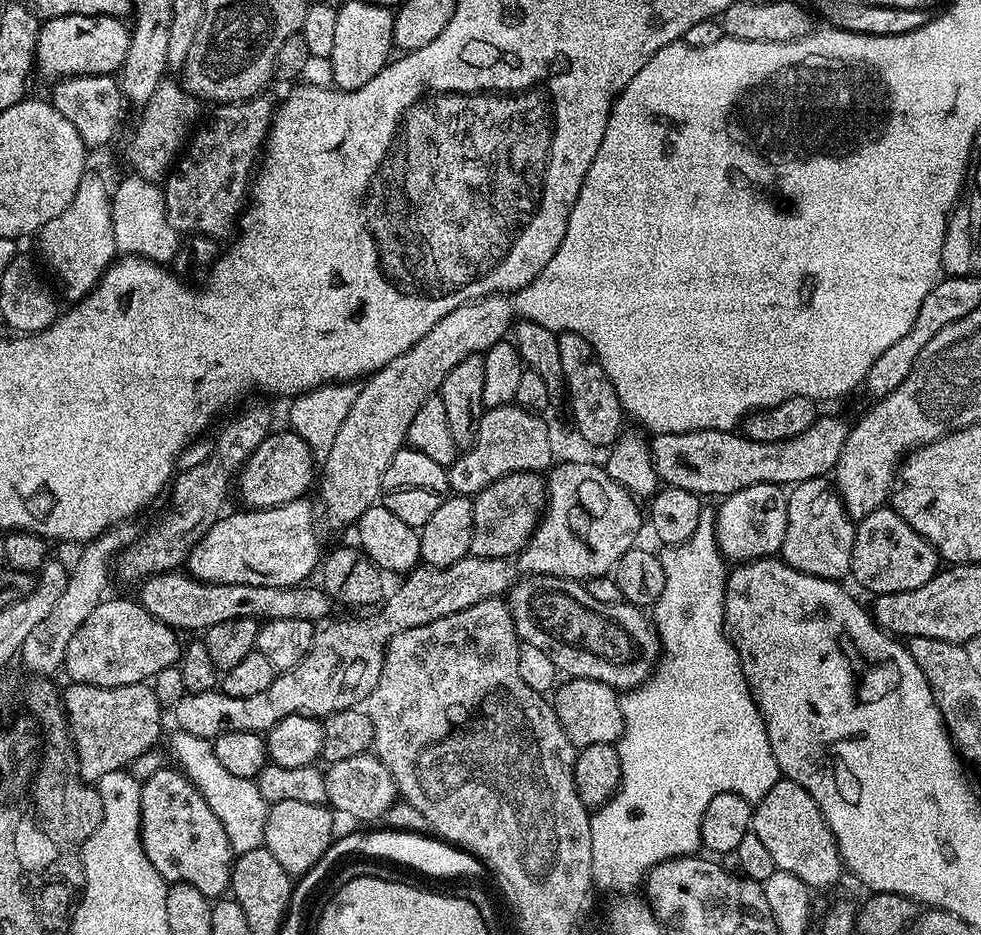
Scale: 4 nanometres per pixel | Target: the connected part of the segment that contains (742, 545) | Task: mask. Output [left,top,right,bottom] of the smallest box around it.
[716,484,788,562]

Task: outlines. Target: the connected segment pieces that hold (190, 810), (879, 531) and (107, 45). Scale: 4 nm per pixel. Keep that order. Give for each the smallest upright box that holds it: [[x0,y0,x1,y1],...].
[[140,770,234,898],[850,506,941,596],[35,16,132,82]]

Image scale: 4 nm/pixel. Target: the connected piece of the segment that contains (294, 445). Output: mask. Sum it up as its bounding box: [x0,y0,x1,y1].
[239,430,314,509]

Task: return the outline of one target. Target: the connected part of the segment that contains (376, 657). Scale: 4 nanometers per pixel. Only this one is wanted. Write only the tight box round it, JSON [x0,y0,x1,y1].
[171,554,518,742]

